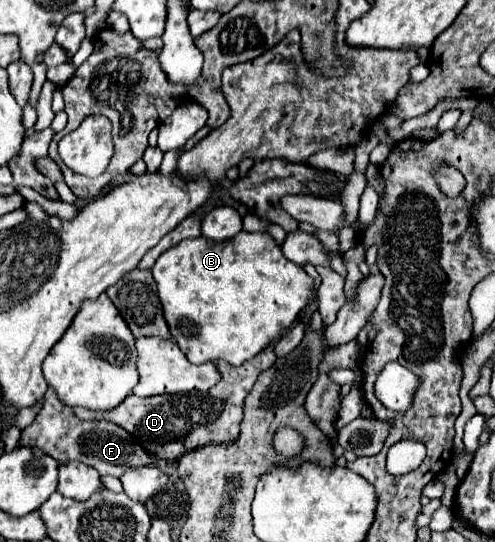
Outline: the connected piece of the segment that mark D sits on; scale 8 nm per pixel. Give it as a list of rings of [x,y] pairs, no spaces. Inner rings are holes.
[[[267,347],[259,357],[235,367],[227,361],[217,361],[221,371],[221,381],[209,391],[191,391],[177,395],[155,395],[155,397],[137,397],[129,395],[119,407],[101,413],[101,419],[107,419],[131,435],[135,435],[147,451],[155,453],[159,459],[177,461],[185,451],[197,449],[207,443],[231,443],[239,435],[239,421],[243,419],[241,407],[243,399],[251,391],[259,373],[269,369],[277,361],[273,347]]]

